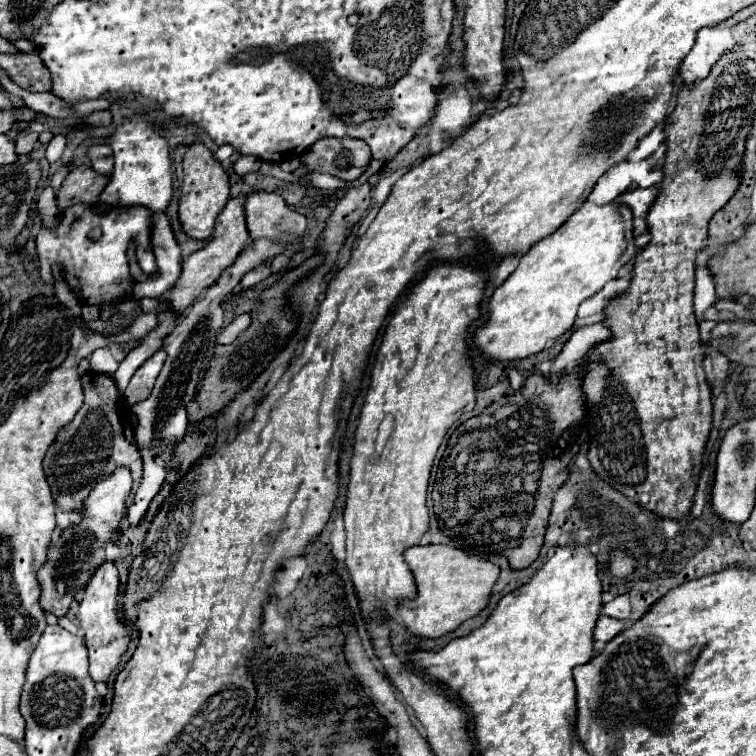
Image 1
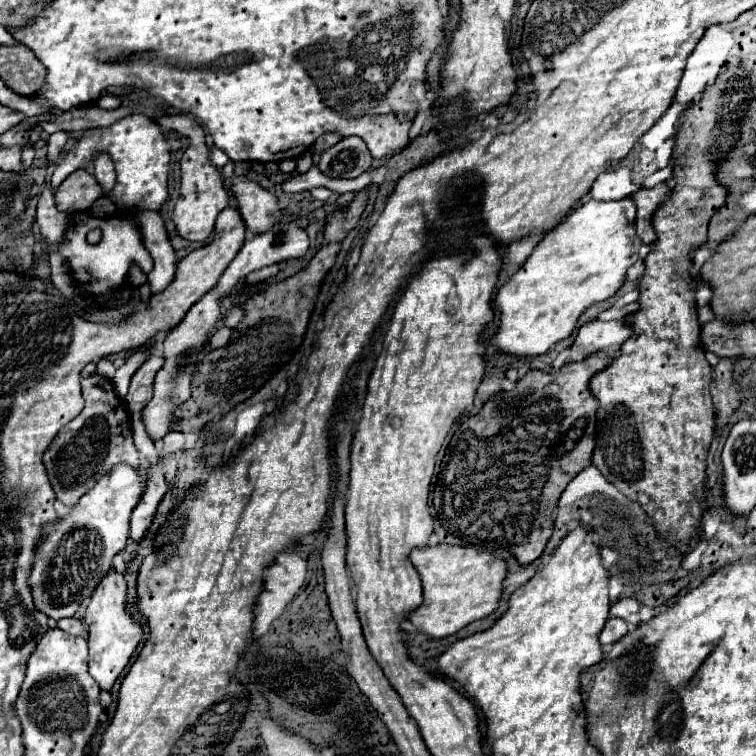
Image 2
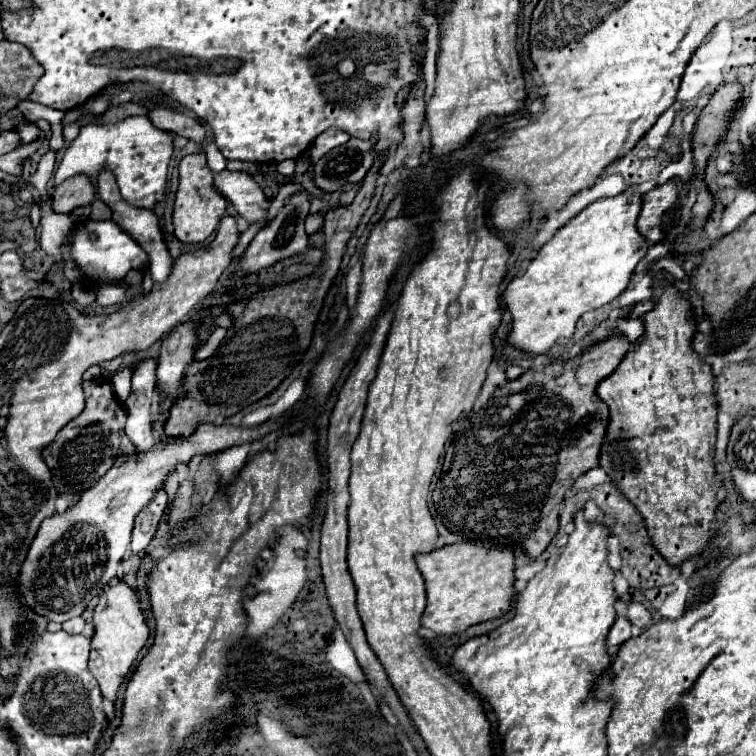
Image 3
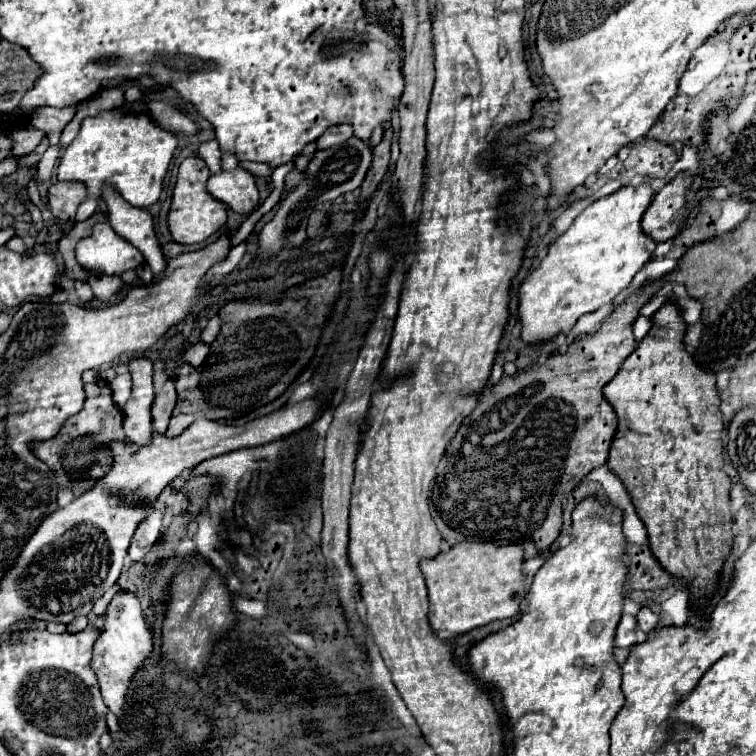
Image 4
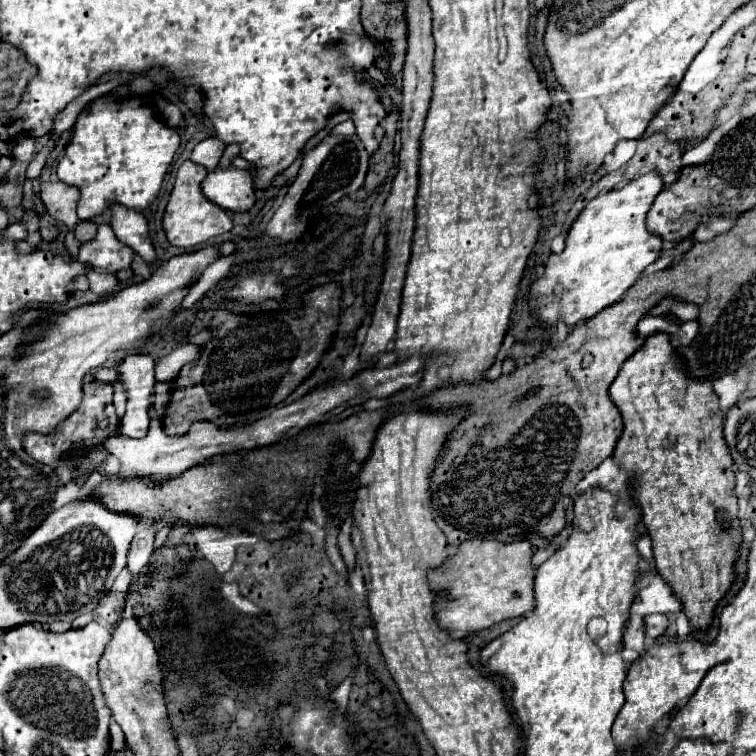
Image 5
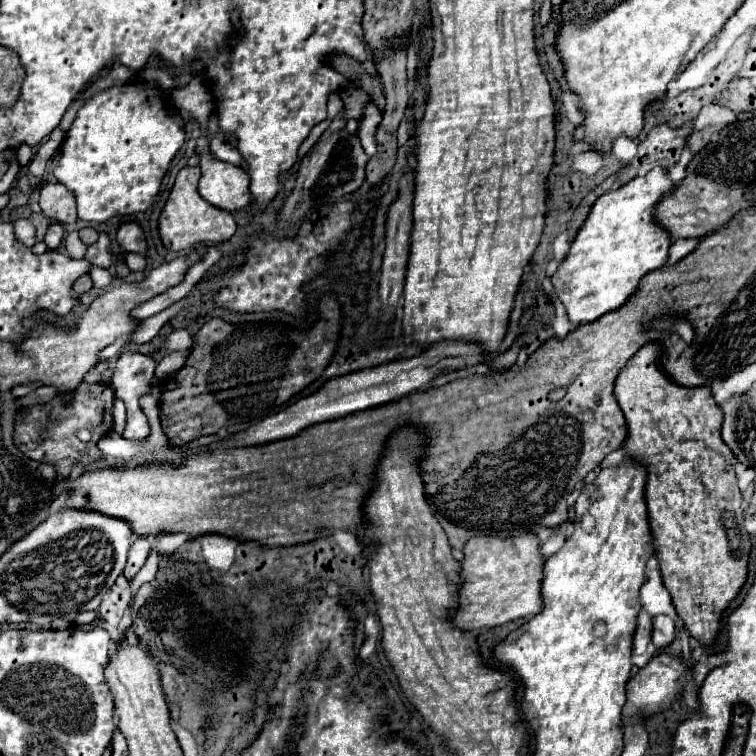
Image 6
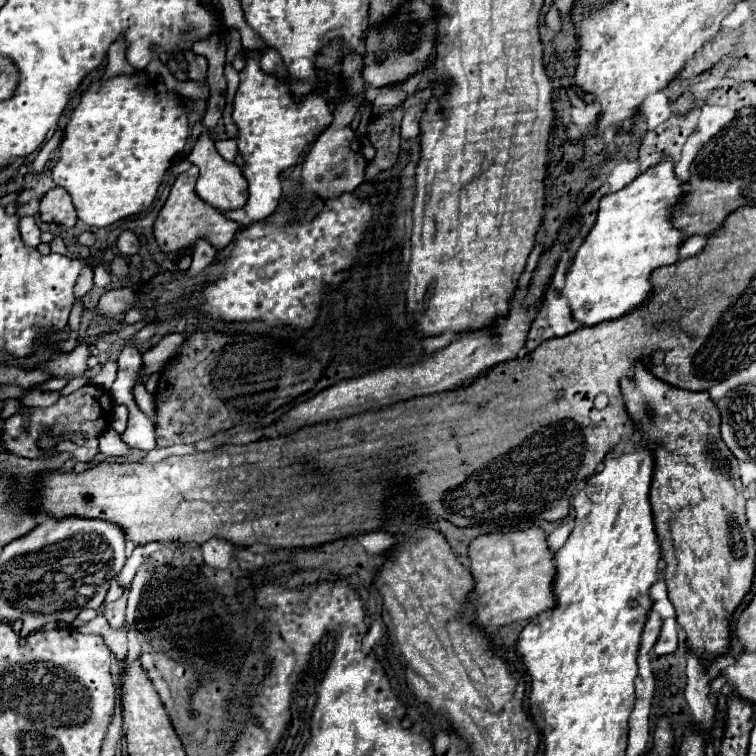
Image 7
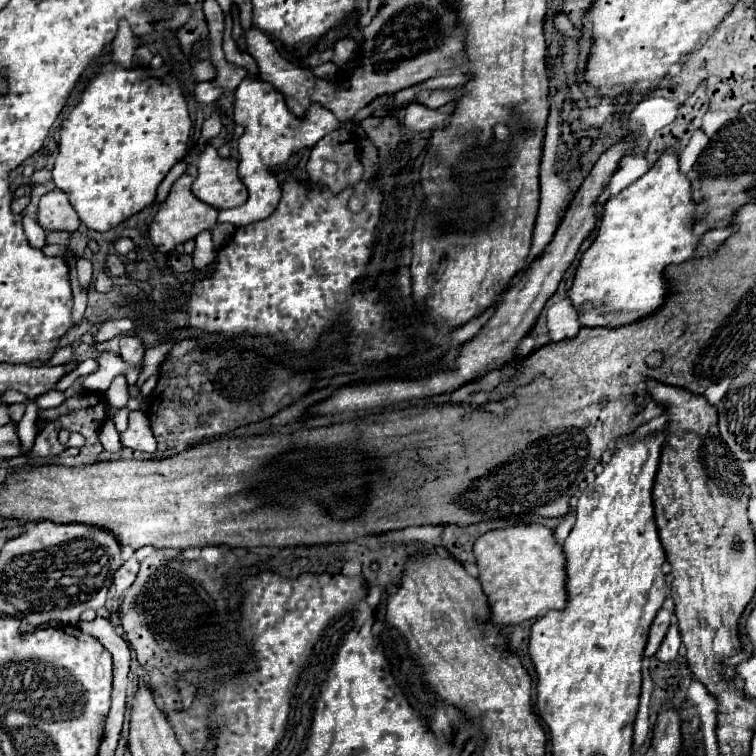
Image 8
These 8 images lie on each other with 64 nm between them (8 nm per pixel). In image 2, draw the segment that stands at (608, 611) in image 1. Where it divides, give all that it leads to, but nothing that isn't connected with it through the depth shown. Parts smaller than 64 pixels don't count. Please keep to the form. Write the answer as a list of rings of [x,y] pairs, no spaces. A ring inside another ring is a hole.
[[[620,598],[618,602],[614,602],[610,606],[610,616],[614,618],[622,618],[630,624],[640,624],[640,618],[638,618],[638,600],[634,598]]]

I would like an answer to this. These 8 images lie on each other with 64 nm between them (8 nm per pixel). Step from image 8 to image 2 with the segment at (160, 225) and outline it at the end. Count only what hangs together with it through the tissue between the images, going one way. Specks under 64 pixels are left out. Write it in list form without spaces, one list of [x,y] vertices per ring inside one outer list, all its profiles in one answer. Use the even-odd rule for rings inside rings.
[[[160,116],[164,128],[178,130],[184,136],[190,136],[190,148],[184,152],[180,160],[180,170],[182,170],[182,188],[180,188],[180,198],[174,208],[174,224],[180,232],[182,238],[202,242],[206,240],[212,230],[214,230],[214,220],[218,212],[222,212],[228,206],[228,190],[222,180],[222,172],[210,162],[210,150],[204,142],[204,132],[202,128],[188,116]]]

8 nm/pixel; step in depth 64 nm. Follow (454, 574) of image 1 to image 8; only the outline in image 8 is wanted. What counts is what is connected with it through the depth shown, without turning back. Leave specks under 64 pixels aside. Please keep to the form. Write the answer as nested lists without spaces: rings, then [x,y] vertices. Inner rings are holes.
[[[532,524],[486,532],[474,542],[474,556],[494,626],[520,624],[548,610],[564,608],[564,552],[562,546],[554,542],[550,528]]]

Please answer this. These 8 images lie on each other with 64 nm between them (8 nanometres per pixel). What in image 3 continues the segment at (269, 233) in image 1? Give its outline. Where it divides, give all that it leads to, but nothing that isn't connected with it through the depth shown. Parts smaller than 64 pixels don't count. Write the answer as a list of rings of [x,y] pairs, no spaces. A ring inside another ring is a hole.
[[[222,170],[214,176],[214,184],[220,190],[220,194],[224,194],[234,204],[238,214],[248,224],[266,222],[266,214],[272,200],[266,198],[264,190],[250,174]]]

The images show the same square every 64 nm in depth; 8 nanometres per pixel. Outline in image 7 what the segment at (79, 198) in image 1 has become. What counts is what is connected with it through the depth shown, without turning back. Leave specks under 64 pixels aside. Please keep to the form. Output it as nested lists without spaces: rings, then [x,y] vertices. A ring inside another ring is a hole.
[[[60,186],[50,188],[42,200],[40,200],[40,218],[44,222],[58,222],[64,224],[68,228],[72,228],[76,224],[76,208],[72,204],[72,198],[68,196],[68,192]]]

